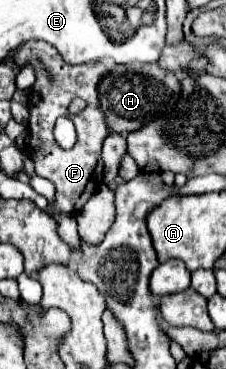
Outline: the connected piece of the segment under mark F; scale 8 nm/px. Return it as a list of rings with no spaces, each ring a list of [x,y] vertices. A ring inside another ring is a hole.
[[[26,42],[22,44],[18,56],[18,66],[22,68],[24,62],[32,62],[36,68],[36,82],[28,90],[30,96],[30,120],[28,120],[28,132],[30,140],[26,146],[26,152],[36,164],[36,174],[50,180],[56,186],[54,202],[48,204],[46,212],[54,218],[56,214],[76,214],[82,210],[82,206],[90,200],[90,196],[96,190],[96,182],[102,180],[102,138],[110,132],[106,122],[102,120],[102,114],[98,110],[98,98],[96,98],[96,86],[108,70],[100,64],[96,66],[70,66],[62,62],[62,56],[54,46],[46,46],[46,42]],[[72,98],[84,98],[88,102],[86,110],[82,110],[78,116],[68,114],[68,104]],[[58,116],[68,116],[78,132],[78,140],[72,150],[62,150],[52,134],[54,122]]]

